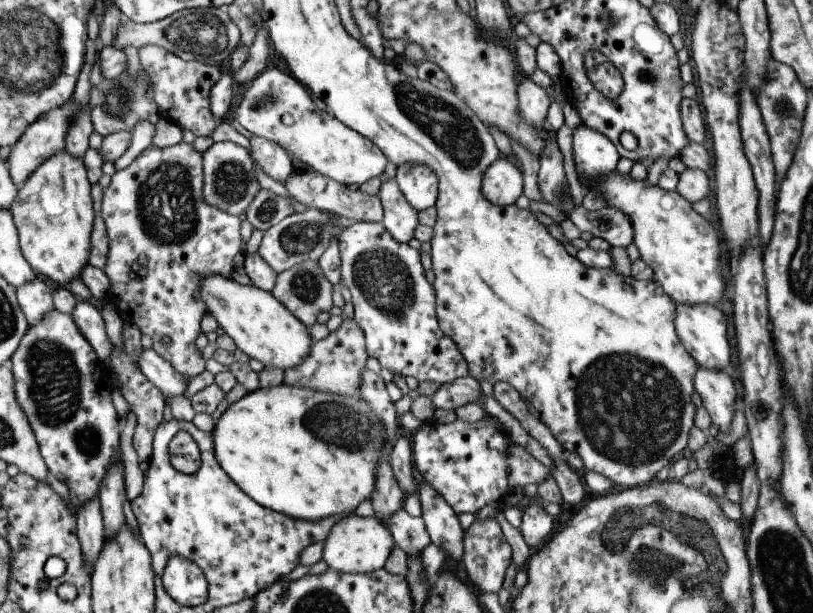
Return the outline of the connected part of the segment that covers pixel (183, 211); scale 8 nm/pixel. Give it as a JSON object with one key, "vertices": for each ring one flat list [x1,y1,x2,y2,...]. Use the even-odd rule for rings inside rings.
{"vertices":[[179,141,177,144,155,148,153,145,149,145,143,149,143,152,139,156,135,157,135,160,120,171,115,171,110,176,110,182,106,188,102,191,101,207,97,212,97,216,104,222,105,230,107,231,108,238,108,251,106,254,105,265,102,271,110,282,110,296,117,298,117,304,119,308,119,315,122,320,126,320,127,323,131,323,136,326,141,334,149,335,152,343,151,348,159,355,163,360,166,360,182,377,187,381,190,381,197,374,201,374,205,369,205,362,201,357,201,353,195,347,195,338,199,336,199,321,205,314,205,305,199,298,199,283,201,279,205,279,207,275,221,275,223,278,230,278,233,265,233,255,240,252,242,243,239,239,239,224,241,220,238,217,220,211,214,206,208,205,202,197,202,153,193,148,193,145,187,144,185,141],[163,338,169,338,169,344,163,344]]}

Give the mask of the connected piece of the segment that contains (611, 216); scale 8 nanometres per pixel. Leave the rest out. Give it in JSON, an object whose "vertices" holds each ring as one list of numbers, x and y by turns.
{"vertices":[[576,206,567,213,565,218,568,218,580,232,587,230,593,237,601,237,611,247,626,247,632,242,632,228,629,219,617,209,605,206,599,211,587,212,582,206]]}

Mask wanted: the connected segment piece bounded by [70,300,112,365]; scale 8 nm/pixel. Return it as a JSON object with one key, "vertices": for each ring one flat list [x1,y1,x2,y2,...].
{"vertices":[[77,300,72,308,72,316,75,326,82,332,83,338,91,345,93,352,101,362,107,362,112,349,112,344,106,335,103,319,95,302]]}

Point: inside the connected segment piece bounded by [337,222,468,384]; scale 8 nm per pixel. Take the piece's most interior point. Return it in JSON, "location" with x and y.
{"location":[393,304]}

